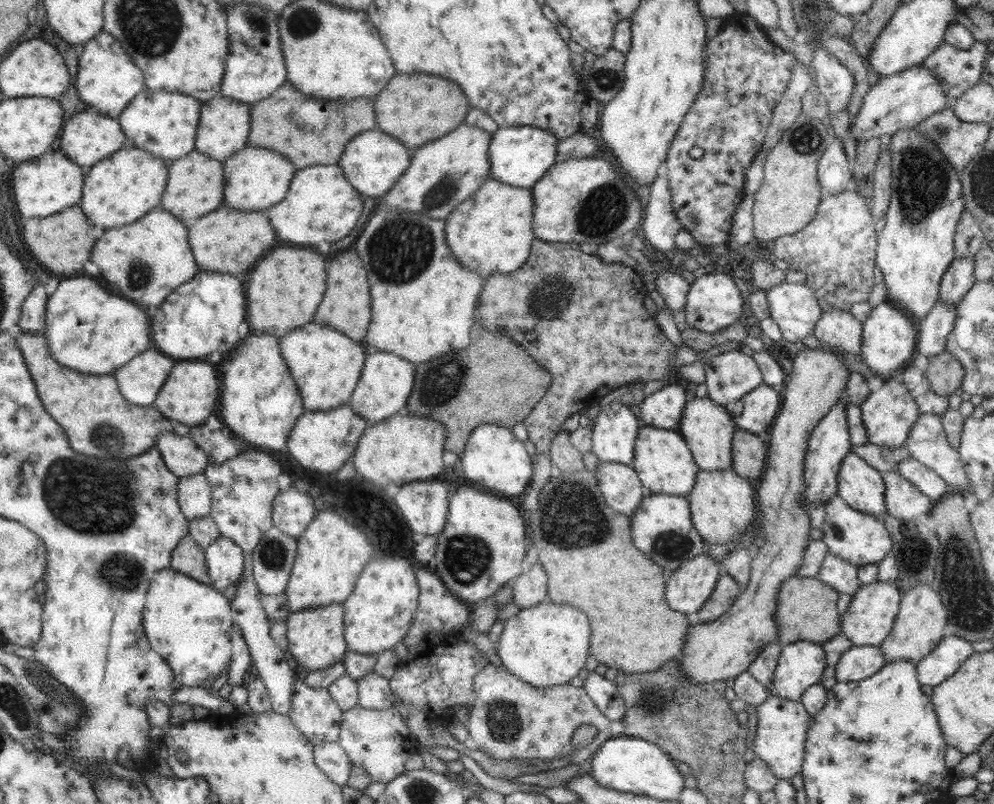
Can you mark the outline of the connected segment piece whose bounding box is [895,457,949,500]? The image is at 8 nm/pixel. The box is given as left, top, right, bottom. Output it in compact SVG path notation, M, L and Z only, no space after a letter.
M914 457L905 458L895 469L928 498L937 500L949 492L947 482Z

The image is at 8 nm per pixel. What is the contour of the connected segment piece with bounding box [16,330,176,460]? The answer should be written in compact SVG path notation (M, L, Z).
M21 330L16 340L27 369L34 380L41 403L46 412L65 430L68 442L74 452L96 458L113 457L118 460L126 460L146 452L148 448L155 446L158 437L163 432L173 430L176 421L162 416L162 413L156 411L153 406L143 407L128 402L119 391L117 380L113 375L86 375L58 364L58 361L54 360L51 355L48 341L42 333L33 334Z

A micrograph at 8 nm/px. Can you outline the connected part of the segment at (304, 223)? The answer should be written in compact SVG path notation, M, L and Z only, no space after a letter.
M338 164L311 165L297 170L283 201L265 209L276 237L292 244L316 244L320 240L336 242L350 234L360 218L365 196L346 180Z

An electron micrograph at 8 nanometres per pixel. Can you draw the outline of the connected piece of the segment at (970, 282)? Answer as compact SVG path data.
M955 257L946 269L939 288L939 300L952 305L955 310L974 286L975 266L973 257Z

